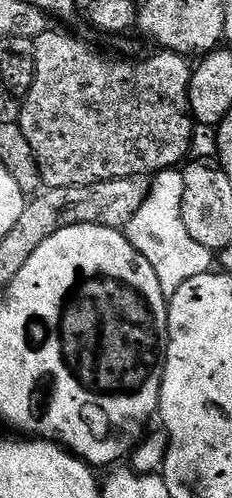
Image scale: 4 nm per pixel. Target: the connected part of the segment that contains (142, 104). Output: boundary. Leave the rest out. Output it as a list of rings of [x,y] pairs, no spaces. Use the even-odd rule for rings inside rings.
[[[54,32],[33,40],[35,78],[21,102],[22,114],[16,117],[32,147],[32,155],[36,155],[43,186],[55,189],[125,177],[149,178],[163,169],[181,166],[187,160],[186,152],[196,130],[190,115],[191,62],[181,53],[169,51],[154,51],[151,57],[139,61],[117,61],[78,37]]]

